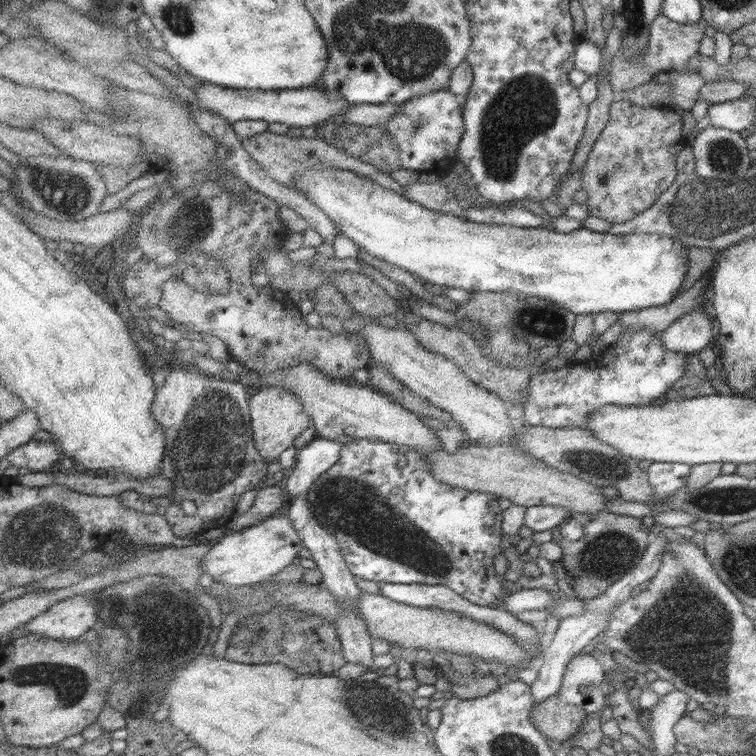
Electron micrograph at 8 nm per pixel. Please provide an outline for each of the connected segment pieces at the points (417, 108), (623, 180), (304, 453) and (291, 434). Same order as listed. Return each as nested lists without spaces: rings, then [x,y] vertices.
[[[436,90],[403,103],[399,112],[380,128],[389,133],[400,150],[402,168],[442,176],[457,160],[458,146],[465,130],[462,112],[462,103],[452,92]]]
[[[622,96],[614,98],[610,108],[609,122],[599,135],[582,169],[582,187],[588,193],[587,205],[590,216],[603,218],[612,224],[628,222],[638,214],[650,209],[658,198],[676,180],[677,156],[687,141],[682,136],[681,114],[668,108],[643,108]]]
[[[317,435],[308,445],[298,451],[294,474],[287,488],[293,500],[308,494],[312,485],[332,469],[342,458],[345,444]]]
[[[281,384],[259,388],[259,392],[251,397],[251,411],[257,446],[268,462],[279,462],[280,456],[296,444],[298,436],[314,425],[303,402]]]

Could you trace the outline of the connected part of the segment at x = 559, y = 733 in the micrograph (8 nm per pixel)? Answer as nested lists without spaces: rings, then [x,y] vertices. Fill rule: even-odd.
[[[558,695],[532,707],[530,720],[540,732],[558,746],[577,735],[590,715],[580,706],[564,703]]]

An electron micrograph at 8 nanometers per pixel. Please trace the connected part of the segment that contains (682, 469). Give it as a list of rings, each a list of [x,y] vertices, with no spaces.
[[[652,462],[646,469],[657,500],[666,500],[688,482],[691,466],[680,462]]]

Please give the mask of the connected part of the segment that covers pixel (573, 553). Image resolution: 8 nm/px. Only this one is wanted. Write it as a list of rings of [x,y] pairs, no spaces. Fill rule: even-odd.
[[[610,511],[596,512],[584,524],[584,535],[579,540],[568,540],[562,536],[562,525],[555,526],[552,541],[562,548],[562,567],[568,575],[568,583],[574,589],[578,599],[590,600],[620,581],[649,546],[649,521],[628,515],[614,514]]]

